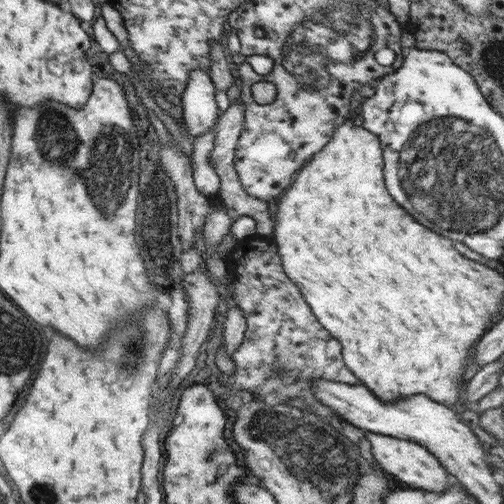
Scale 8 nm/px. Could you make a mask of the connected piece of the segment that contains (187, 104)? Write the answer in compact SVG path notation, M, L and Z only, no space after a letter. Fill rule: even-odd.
M204 69L191 70L188 85L181 94L182 125L190 138L202 136L216 127L222 111L215 99L215 89L211 76Z

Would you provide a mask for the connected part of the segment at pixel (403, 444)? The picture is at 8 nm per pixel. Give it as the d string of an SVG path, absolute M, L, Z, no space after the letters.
M366 431L365 435L370 441L371 453L378 466L384 472L392 475L394 479L408 484L412 489L424 489L427 491L443 491L447 489L451 476L427 448L412 441L400 440L399 438L370 431Z

